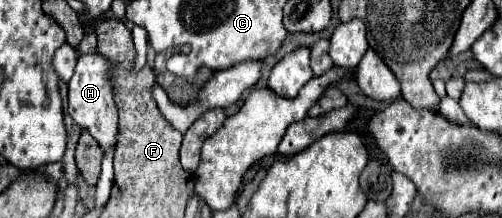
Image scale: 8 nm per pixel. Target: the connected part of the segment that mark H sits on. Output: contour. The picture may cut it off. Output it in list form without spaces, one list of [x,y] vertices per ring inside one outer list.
[[[95,53],[95,55],[79,55],[77,69],[69,81],[69,115],[77,125],[87,129],[97,143],[107,149],[115,145],[117,137],[117,111],[115,101],[111,95],[111,61],[107,57]]]

